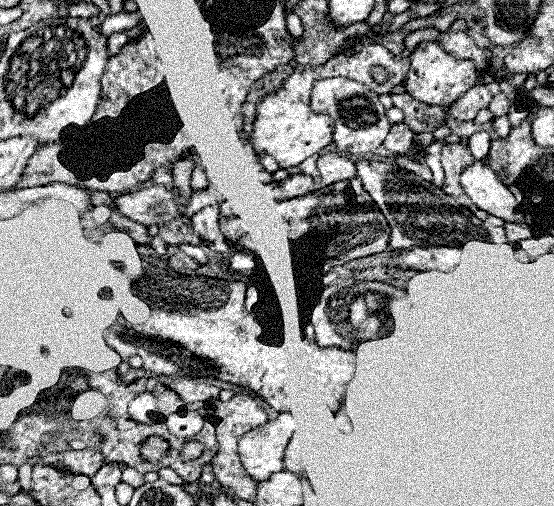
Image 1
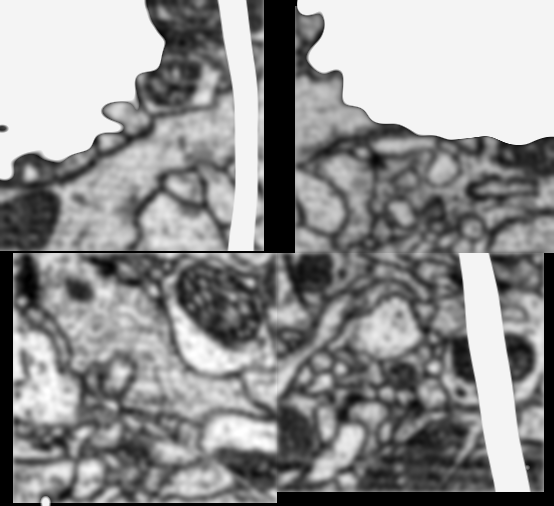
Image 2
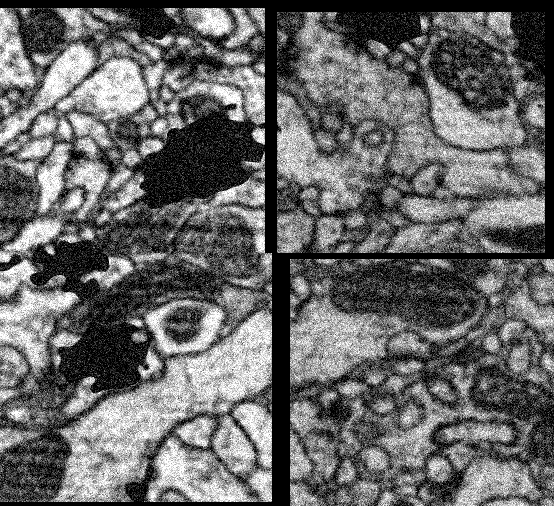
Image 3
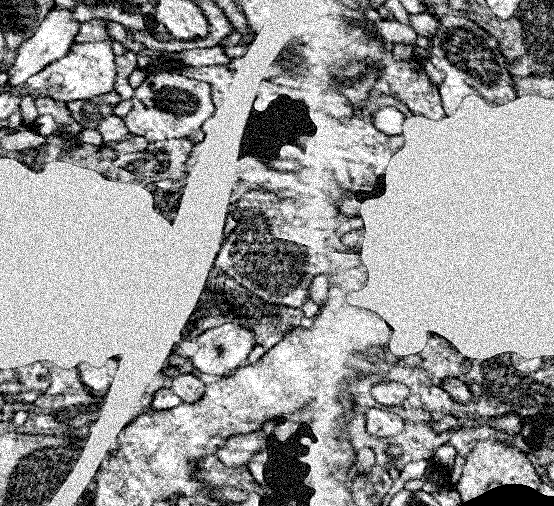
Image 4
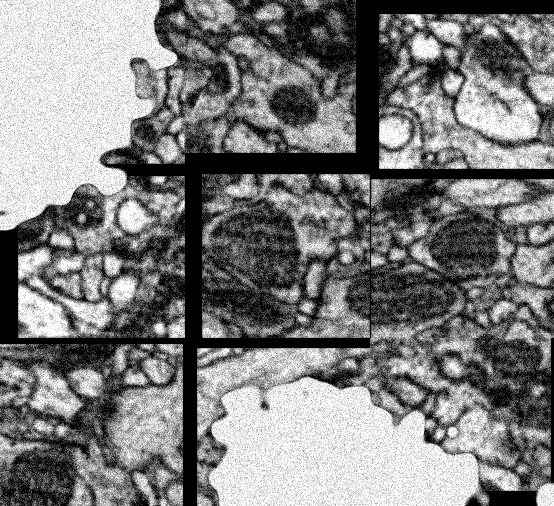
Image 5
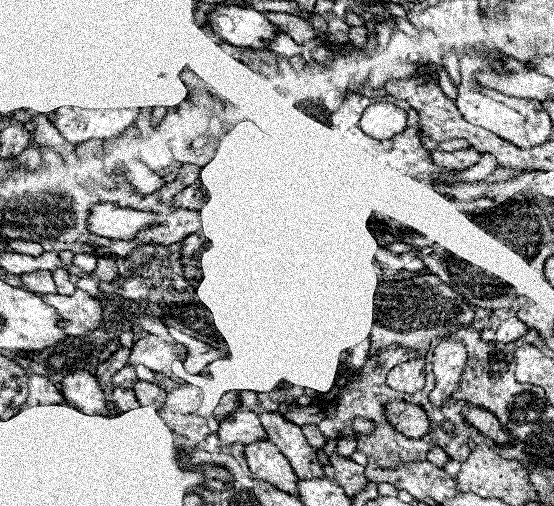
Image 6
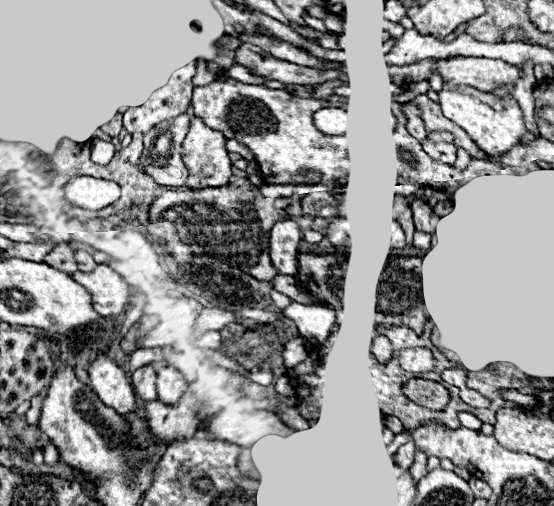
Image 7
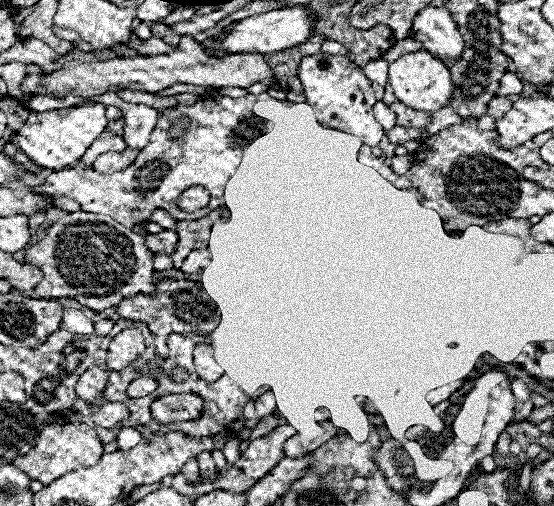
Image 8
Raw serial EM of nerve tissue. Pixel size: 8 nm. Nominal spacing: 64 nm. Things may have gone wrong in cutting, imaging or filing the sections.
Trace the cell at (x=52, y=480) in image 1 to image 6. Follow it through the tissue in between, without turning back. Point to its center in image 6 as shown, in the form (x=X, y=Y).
(x=486, y=474)

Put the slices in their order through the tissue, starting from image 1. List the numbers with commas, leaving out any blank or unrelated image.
1, 2, 3, 4, 5, 6, 7, 8

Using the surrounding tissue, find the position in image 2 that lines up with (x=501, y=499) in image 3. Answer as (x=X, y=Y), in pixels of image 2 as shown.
(x=531, y=252)

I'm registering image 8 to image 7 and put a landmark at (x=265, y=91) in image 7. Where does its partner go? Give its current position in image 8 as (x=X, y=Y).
(x=238, y=99)

